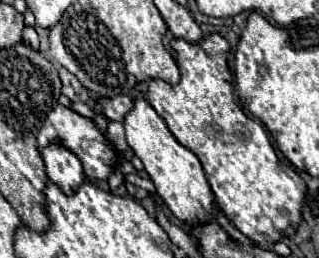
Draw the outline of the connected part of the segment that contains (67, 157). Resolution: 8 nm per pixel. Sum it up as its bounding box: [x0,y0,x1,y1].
[42,143,84,195]

